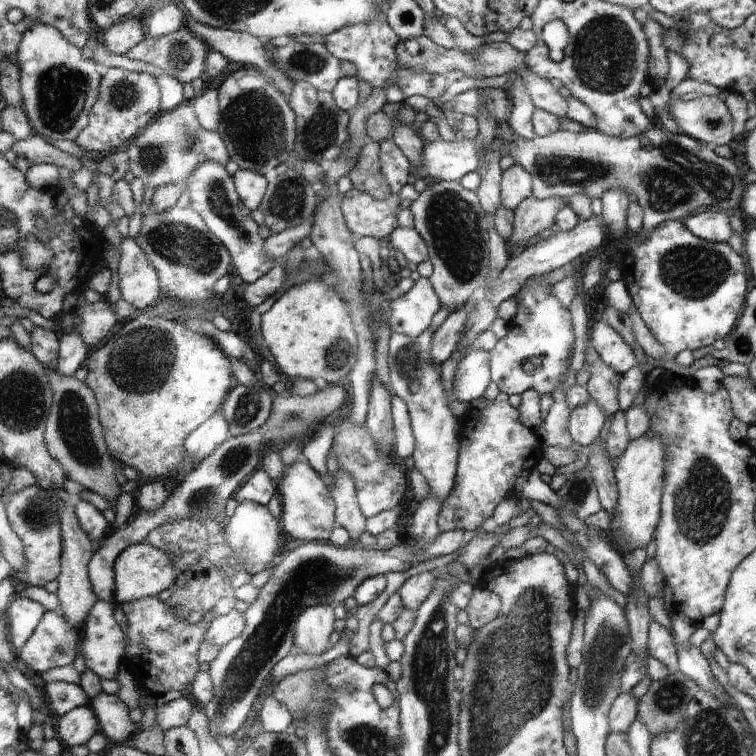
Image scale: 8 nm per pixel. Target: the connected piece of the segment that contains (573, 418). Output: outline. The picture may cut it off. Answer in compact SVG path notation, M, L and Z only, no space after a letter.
M592 398L580 409L576 408L569 417L569 434L573 442L582 446L590 446L601 438L605 413Z

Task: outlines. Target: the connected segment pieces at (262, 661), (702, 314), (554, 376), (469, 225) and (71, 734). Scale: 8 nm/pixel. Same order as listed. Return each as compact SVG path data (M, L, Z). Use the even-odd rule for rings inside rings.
M462 530L442 531L441 534L426 549L418 551L407 539L400 541L397 546L390 549L371 549L360 544L346 546L334 545L331 541L318 544L302 544L296 550L287 552L284 560L274 568L272 578L261 588L256 601L243 613L245 626L240 635L222 647L221 655L210 665L209 676L215 690L214 699L202 710L209 721L209 729L214 736L221 734L232 737L232 734L246 722L248 712L252 708L252 702L256 700L260 688L264 682L268 682L274 676L274 668L282 664L282 659L295 654L295 637L297 636L298 618L309 611L311 607L318 605L318 588L320 588L320 605L334 606L334 602L344 602L348 596L357 593L367 579L378 577L386 572L403 572L421 561L446 556L458 552L467 541L468 534Z
M666 221L656 228L655 232L652 232L645 242L642 242L632 249L628 249L628 252L624 255L622 268L626 289L629 291L631 300L639 316L642 318L644 324L646 324L648 330L650 330L653 338L658 342L658 345L664 347L664 355L661 358L661 361L664 363L674 361L675 357L682 351L691 352L699 348L704 348L705 346L712 346L714 342L718 340L726 339L726 334L730 334L730 332L733 331L737 324L736 320L739 320L738 316L742 314L742 308L745 308L744 300L746 300L746 294L748 294L748 280L746 280L746 264L744 264L744 260L740 258L740 254L736 254L734 248L727 242L706 241L694 236L680 221Z
M536 276L530 278L514 296L518 312L511 320L509 332L506 337L497 341L495 348L489 353L492 358L492 380L500 389L502 394L522 395L529 390L536 390L540 395L553 393L555 385L561 381L564 374L564 366L568 357L568 352L574 348L574 334L572 334L572 322L570 322L570 312L557 298L553 290L553 282L548 276Z
M430 181L409 210L415 230L425 241L433 265L429 280L441 298L442 307L450 308L450 311L465 307L476 290L485 288L492 263L489 256L490 228L476 192L464 189L458 181Z
M92 705L76 708L62 718L54 718L54 721L56 732L60 733L67 748L86 745L95 733L100 732Z

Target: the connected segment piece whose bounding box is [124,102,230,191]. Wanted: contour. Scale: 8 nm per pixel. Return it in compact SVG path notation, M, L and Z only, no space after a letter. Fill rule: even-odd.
M189 102L158 116L124 151L128 154L129 171L133 177L142 180L144 189L155 191L163 187L182 189L190 174L203 161L212 160L225 166L230 160L220 136L216 131L208 131L200 126Z

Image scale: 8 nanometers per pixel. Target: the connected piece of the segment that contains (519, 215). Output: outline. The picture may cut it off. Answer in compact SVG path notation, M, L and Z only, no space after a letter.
M533 192L524 198L514 211L513 236L506 241L512 248L513 255L521 254L524 250L522 243L536 234L550 233L551 225L555 224L556 214L565 206L557 197L538 199Z

